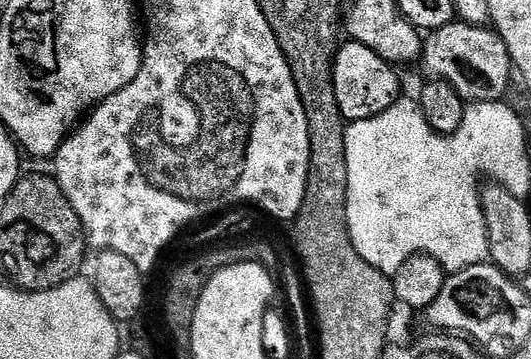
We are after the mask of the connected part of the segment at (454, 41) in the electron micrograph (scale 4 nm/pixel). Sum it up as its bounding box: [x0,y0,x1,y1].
[424,22,515,102]

